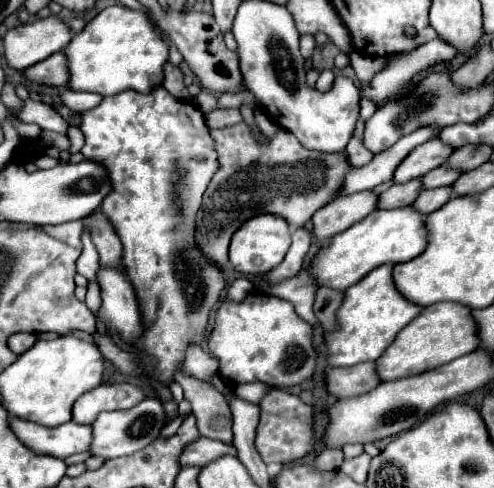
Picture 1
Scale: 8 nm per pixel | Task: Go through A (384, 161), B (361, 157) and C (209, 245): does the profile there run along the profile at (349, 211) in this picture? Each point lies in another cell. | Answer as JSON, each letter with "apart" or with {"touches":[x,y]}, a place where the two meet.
{"A":{"touches":[356,192]},"B":"apart","C":{"touches":[323,205]}}

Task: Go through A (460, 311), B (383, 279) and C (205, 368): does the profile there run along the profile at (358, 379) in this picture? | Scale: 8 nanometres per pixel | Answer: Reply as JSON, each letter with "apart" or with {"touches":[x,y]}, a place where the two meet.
{"A":{"touches":[375,371]},"B":{"touches":[351,365]},"C":"apart"}

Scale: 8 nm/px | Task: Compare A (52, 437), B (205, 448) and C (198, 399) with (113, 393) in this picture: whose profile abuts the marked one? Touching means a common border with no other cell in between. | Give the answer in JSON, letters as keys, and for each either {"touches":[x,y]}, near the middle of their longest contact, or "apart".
{"A":{"touches":[80,423]},"B":"apart","C":"apart"}

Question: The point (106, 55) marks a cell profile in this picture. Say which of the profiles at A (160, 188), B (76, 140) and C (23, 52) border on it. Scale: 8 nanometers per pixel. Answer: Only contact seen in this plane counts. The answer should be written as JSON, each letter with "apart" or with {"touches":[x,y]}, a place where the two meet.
{"A":{"touches":[133,92]},"B":"apart","C":{"touches":[68,42]}}

